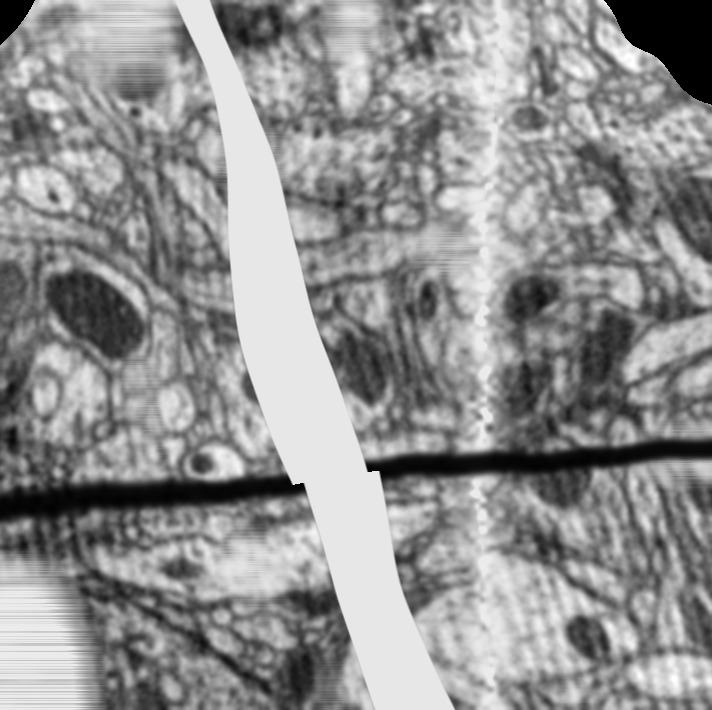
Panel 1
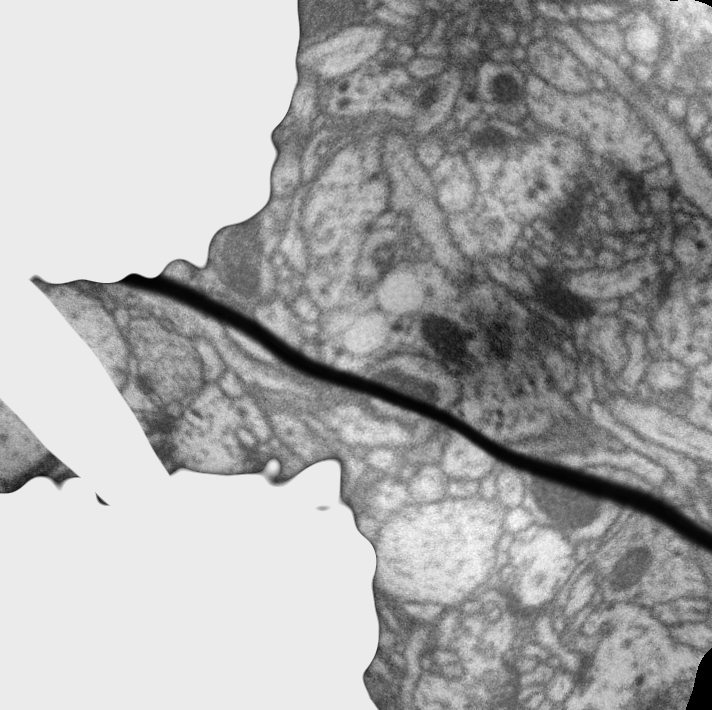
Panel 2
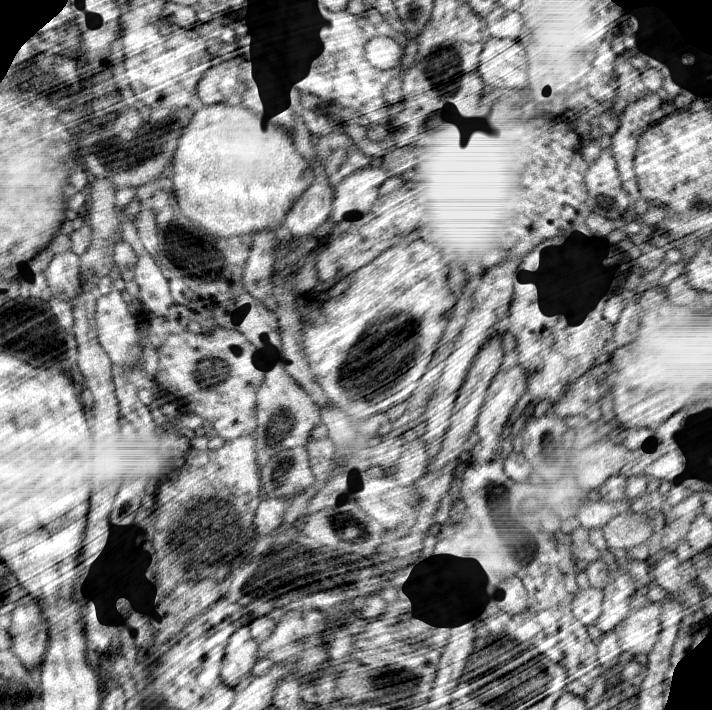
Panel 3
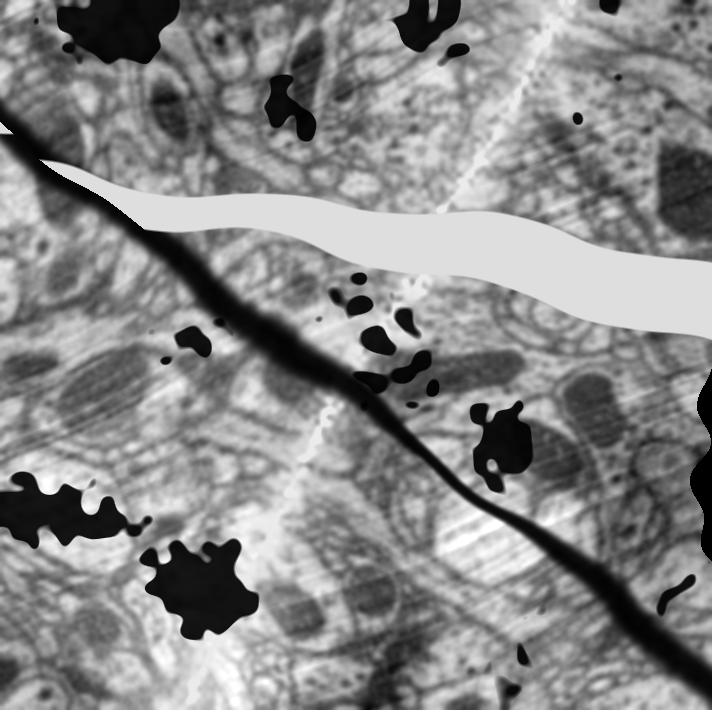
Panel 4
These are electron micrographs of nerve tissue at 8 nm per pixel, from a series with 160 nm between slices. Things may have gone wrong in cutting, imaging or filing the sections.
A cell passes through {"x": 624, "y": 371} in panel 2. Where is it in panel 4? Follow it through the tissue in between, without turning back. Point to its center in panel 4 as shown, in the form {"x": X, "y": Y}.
{"x": 559, "y": 209}

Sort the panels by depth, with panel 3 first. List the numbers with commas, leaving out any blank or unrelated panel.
3, 1, 2, 4

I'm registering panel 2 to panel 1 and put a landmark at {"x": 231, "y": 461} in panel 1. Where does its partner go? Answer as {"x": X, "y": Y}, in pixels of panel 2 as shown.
{"x": 386, "y": 443}

